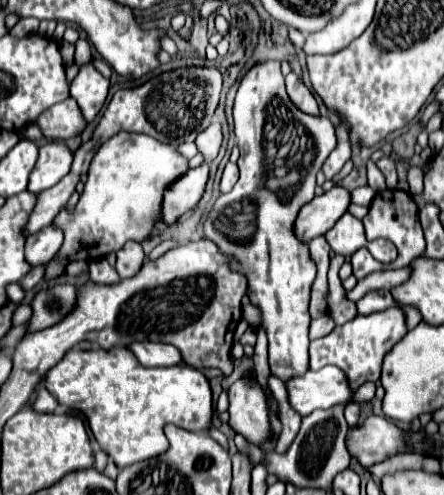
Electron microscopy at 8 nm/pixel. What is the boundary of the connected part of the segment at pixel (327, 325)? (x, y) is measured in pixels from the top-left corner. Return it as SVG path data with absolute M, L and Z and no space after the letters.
M324 315L324 317L316 319L316 321L312 321L312 325L310 325L310 339L316 339L316 337L322 337L322 335L328 335L334 327L336 327L334 319L332 319L330 315Z

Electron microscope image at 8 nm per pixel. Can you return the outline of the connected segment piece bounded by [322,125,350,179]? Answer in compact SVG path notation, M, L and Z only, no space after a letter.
M344 125L336 127L336 135L338 135L338 147L326 157L326 161L322 165L326 179L332 179L344 167L344 163L350 159L350 141L348 141L348 133L346 133Z

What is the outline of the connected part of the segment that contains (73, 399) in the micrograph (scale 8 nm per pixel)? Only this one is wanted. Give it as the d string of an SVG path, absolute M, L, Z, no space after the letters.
M112 347L108 351L96 349L96 351L82 351L82 349L70 349L60 363L56 363L44 379L44 387L56 397L56 401L72 411L82 413L88 419L90 431L94 439L98 441L100 449L108 453L108 457L114 459L118 469L124 469L132 463L152 459L154 455L160 455L168 449L168 439L164 435L164 425L174 423L184 429L196 429L204 431L210 427L212 419L212 391L202 375L202 371L186 367L186 365L174 365L174 367L142 367L138 359L126 349L126 347Z

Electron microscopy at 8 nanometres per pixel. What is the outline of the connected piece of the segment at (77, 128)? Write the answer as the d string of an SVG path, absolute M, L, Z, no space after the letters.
M72 97L42 111L34 123L40 127L44 139L48 141L66 141L76 137L86 127L86 121Z

